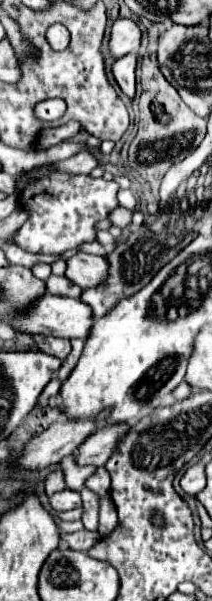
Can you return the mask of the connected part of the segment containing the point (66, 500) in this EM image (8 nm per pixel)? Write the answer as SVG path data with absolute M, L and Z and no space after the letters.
M64 489L60 493L54 493L50 499L48 499L50 507L54 511L70 511L74 507L80 507L82 505L82 499L80 499L80 493L78 491L72 491L72 489Z

